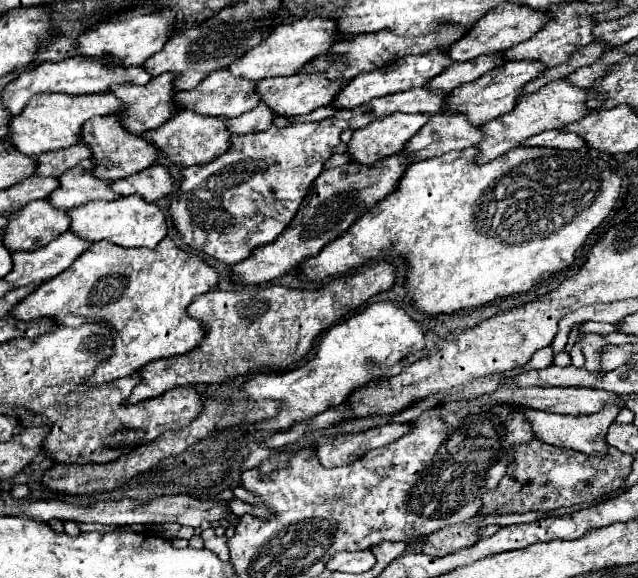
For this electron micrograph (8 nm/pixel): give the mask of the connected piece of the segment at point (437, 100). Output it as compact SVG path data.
M410 88L398 94L388 94L374 98L352 110L338 110L332 118L306 124L290 124L286 128L268 128L264 132L254 132L246 136L232 136L230 152L224 152L216 160L200 166L190 166L182 170L182 182L176 192L176 200L170 204L170 214L182 236L182 240L218 260L228 264L238 264L246 260L256 248L266 246L278 238L278 234L292 222L300 204L304 202L310 184L324 170L324 164L332 156L332 146L340 144L340 134L346 128L364 128L368 122L394 114L394 112L424 112L434 114L442 110L442 104L450 98L450 92L432 92L430 88Z

